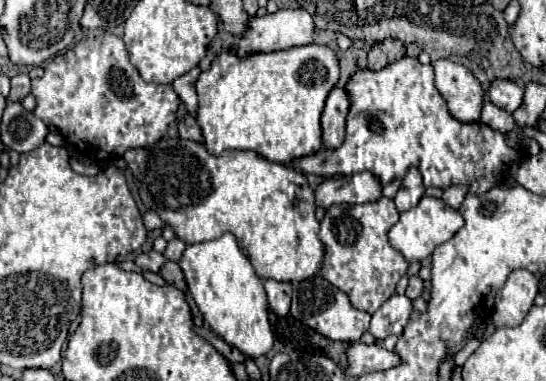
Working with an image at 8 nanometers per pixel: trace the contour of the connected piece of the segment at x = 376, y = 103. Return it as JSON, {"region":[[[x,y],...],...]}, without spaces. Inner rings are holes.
{"region":[[[404,56],[382,70],[358,68],[344,86],[350,96],[350,108],[346,116],[346,136],[338,150],[320,150],[312,156],[304,156],[292,162],[292,166],[300,166],[304,172],[320,174],[320,176],[348,176],[356,172],[372,172],[382,186],[390,184],[394,178],[402,180],[410,166],[416,166],[424,178],[424,186],[436,186],[440,190],[448,186],[466,186],[468,194],[484,194],[494,186],[514,186],[516,182],[510,178],[510,172],[520,166],[526,158],[522,146],[508,146],[506,134],[492,130],[482,122],[460,122],[456,120],[434,86],[434,72],[430,64],[420,64],[418,58]]]}

